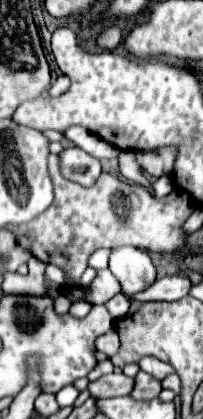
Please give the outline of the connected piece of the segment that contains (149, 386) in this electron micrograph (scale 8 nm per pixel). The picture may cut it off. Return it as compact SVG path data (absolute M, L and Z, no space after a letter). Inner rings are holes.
M138 372L138 376L134 378L134 390L130 392L130 396L132 398L136 398L136 400L150 400L150 398L154 398L154 396L158 396L160 394L160 390L162 390L162 386L160 386L160 382L154 378L154 376L148 376L146 372Z

